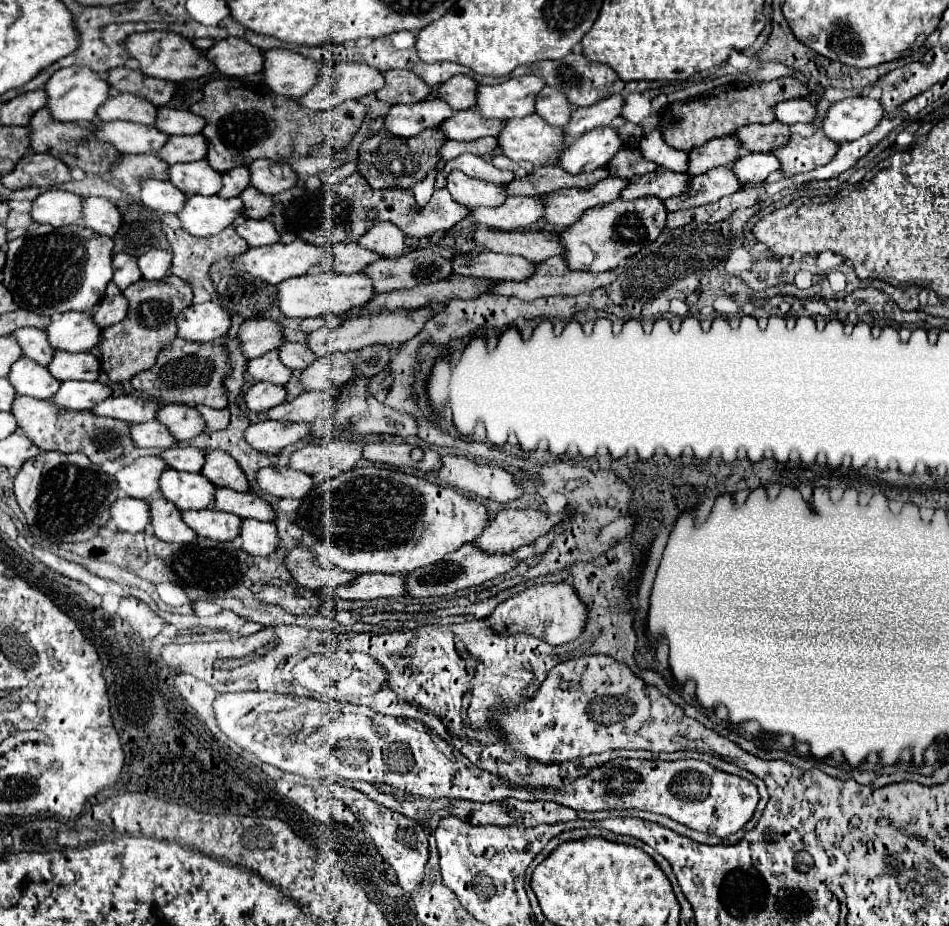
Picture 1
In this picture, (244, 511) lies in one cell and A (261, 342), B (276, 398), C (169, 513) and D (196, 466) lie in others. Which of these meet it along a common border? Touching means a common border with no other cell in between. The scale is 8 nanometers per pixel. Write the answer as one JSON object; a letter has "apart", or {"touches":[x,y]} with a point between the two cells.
{"A":"apart","B":"apart","C":"apart","D":"apart"}

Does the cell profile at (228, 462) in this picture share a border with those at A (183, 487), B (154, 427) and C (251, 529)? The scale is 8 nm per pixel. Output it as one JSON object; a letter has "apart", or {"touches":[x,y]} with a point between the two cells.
{"A":{"touches":[209,479]},"B":"apart","C":"apart"}

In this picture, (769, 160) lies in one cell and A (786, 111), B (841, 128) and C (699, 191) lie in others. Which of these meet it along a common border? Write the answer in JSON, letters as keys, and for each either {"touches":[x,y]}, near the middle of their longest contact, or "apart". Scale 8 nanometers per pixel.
{"A":"apart","B":"apart","C":{"touches":[737,176]}}

